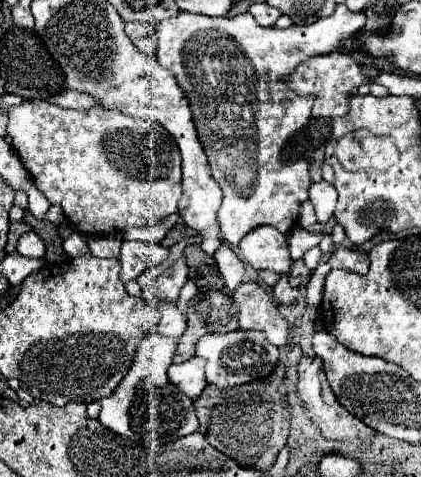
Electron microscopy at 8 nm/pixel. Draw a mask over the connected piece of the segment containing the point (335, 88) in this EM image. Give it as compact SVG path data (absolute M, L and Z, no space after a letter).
M335 51L329 55L317 56L301 63L297 71L287 77L289 87L299 95L315 95L313 103L313 115L315 117L341 117L349 111L347 107L347 95L353 87L365 83L365 75L361 73L359 65L349 57L349 54Z

